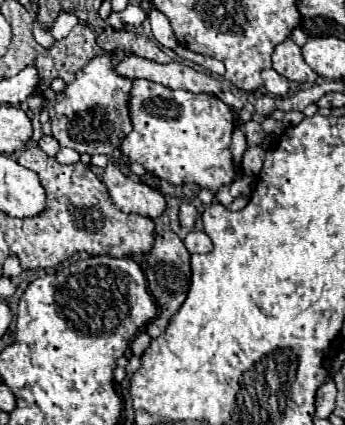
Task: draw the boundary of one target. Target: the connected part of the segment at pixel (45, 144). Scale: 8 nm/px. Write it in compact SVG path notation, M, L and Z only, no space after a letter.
M47 135L47 137L43 137L41 141L39 141L39 147L49 155L49 157L55 157L57 153L59 153L59 143L51 137L51 135Z

